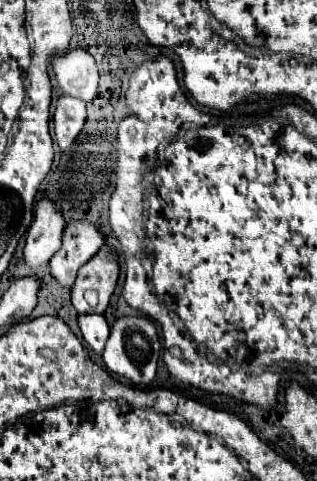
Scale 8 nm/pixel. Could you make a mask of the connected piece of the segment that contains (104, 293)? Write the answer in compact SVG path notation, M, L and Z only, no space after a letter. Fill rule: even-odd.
M102 245L100 251L80 267L78 277L74 281L72 287L72 305L76 307L78 313L104 313L104 309L108 307L108 301L114 293L114 287L118 283L120 277L120 263L118 263L118 253L108 247ZM86 289L96 289L100 295L100 301L96 305L96 309L92 309L86 299L84 299L84 291Z

